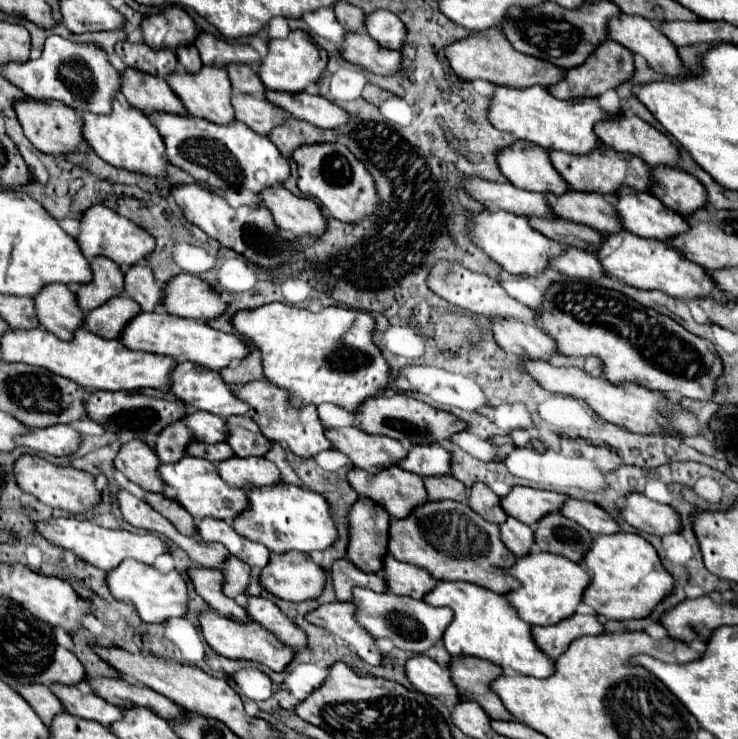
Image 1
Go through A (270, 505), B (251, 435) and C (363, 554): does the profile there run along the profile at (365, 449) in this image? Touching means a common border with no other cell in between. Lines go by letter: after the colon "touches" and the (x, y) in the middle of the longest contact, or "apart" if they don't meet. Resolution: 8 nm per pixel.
A: apart
B: apart
C: apart

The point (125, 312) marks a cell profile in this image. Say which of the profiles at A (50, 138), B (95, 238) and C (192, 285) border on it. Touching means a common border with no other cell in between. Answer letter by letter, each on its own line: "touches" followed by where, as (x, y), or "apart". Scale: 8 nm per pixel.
A: apart
B: apart
C: apart

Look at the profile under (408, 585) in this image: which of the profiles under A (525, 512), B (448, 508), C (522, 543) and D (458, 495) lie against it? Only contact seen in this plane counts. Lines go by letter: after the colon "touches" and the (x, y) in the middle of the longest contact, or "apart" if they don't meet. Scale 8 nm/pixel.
A: apart
B: touches (414, 565)
C: apart
D: apart

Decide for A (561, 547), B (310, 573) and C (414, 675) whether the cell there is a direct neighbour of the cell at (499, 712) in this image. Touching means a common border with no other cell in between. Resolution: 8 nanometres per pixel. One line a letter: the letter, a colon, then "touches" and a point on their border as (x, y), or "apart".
A: apart
B: apart
C: touches (454, 683)

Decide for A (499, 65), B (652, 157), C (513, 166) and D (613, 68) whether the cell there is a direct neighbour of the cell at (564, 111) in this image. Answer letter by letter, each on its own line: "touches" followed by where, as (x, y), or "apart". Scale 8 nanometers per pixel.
A: touches (520, 87)
B: touches (597, 123)
C: touches (532, 143)
D: touches (568, 99)

